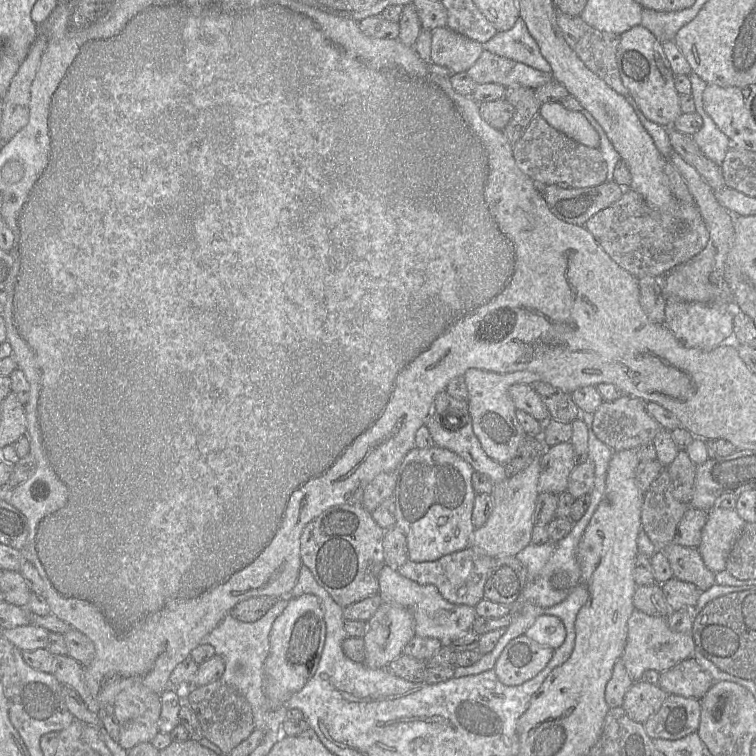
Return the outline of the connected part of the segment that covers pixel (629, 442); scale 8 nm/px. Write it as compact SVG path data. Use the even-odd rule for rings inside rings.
M624 394L614 401L602 402L593 414L592 428L597 438L613 451L622 451L653 441L663 427L646 411L646 401Z

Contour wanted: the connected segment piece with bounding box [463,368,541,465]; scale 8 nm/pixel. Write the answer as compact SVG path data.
M470 368L463 377L468 391L467 403L473 431L485 453L494 461L505 465L516 456L519 444L526 434L516 417L517 408L508 389L513 384L533 385L541 380L541 376L527 370L497 373Z

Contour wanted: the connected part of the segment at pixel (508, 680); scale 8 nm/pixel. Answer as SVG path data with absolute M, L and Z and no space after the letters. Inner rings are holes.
M523 634L508 642L493 670L504 685L521 685L535 677L550 661L553 653L554 649L541 646Z

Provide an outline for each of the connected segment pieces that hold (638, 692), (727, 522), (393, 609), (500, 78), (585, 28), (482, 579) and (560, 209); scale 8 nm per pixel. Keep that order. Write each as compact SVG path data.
M640 680L627 690L622 707L631 720L643 724L659 710L667 696L658 684Z
M713 507L708 511L698 551L709 570L717 573L726 569L729 553L745 524L735 509Z
M383 602L367 621L363 664L370 669L386 668L414 637L414 628L414 617L408 609Z
M483 50L466 73L477 84L496 83L505 88L521 86L536 89L554 80L552 73L542 72L487 50Z
M557 11L556 20L565 40L583 63L617 93L625 98L630 96L634 99L623 84L618 68L617 51L620 35L599 31L589 26L580 16L570 16L559 11Z
M467 548L442 556L434 561L414 562L408 559L398 572L421 585L432 584L450 603L475 607L484 598L484 586L491 571L493 558L483 550Z
M613 181L586 188L562 188L552 184L546 186L542 195L557 218L585 226L592 216L613 205L624 192L625 189Z

